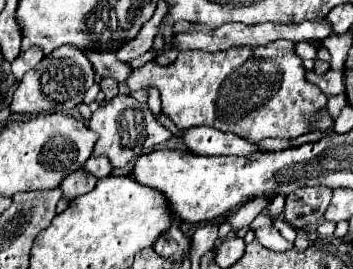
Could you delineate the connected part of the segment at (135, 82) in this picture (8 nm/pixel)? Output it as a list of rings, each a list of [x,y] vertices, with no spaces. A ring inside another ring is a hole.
[[[277,40],[277,42],[269,42],[265,46],[257,46],[257,48],[229,48],[225,52],[215,52],[215,54],[209,54],[209,52],[181,52],[177,56],[177,60],[171,64],[171,66],[161,66],[157,64],[155,60],[143,64],[141,68],[135,68],[131,70],[129,78],[127,78],[127,86],[129,90],[139,90],[139,88],[157,88],[161,92],[161,102],[163,102],[163,114],[171,118],[171,122],[179,128],[179,130],[189,130],[189,128],[195,128],[195,126],[213,126],[221,132],[233,132],[253,144],[259,144],[261,140],[265,138],[285,138],[285,140],[291,140],[291,138],[297,138],[297,136],[303,136],[307,132],[313,130],[311,126],[311,116],[315,116],[319,110],[325,110],[327,108],[327,96],[315,86],[311,84],[307,78],[305,78],[307,70],[303,66],[303,60],[295,54],[295,44],[291,40]]]

